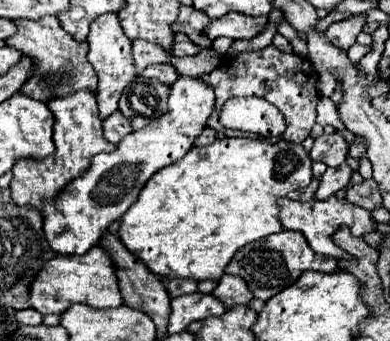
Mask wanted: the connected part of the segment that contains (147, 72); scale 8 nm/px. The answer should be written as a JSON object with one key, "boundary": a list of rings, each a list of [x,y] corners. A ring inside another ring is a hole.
{"boundary":[[[155,64],[152,67],[147,67],[139,74],[145,79],[158,79],[166,85],[172,85],[179,77],[176,69],[170,64]]]}

